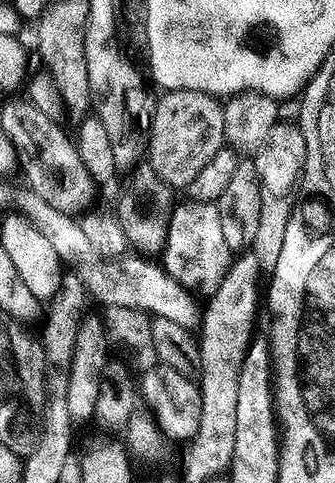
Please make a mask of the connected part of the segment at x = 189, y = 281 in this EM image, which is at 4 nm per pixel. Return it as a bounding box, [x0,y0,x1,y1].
[160,201,232,296]

